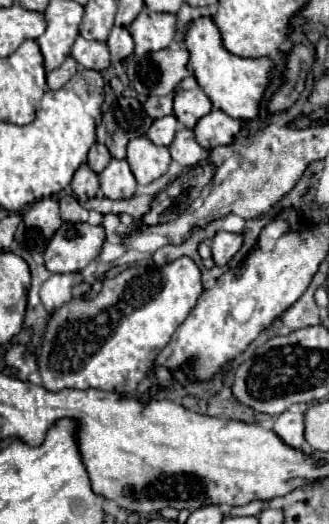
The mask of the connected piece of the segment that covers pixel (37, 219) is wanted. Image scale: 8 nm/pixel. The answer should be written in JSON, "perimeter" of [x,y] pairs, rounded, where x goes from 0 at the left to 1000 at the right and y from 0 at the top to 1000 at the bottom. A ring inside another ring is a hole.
{"perimeter":[[[125,380],[94,391],[94,399],[70,410],[70,426],[82,437],[119,437],[131,456],[112,456],[112,468],[149,460],[161,445],[185,433],[191,418],[179,410],[179,387],[167,380]]]}

